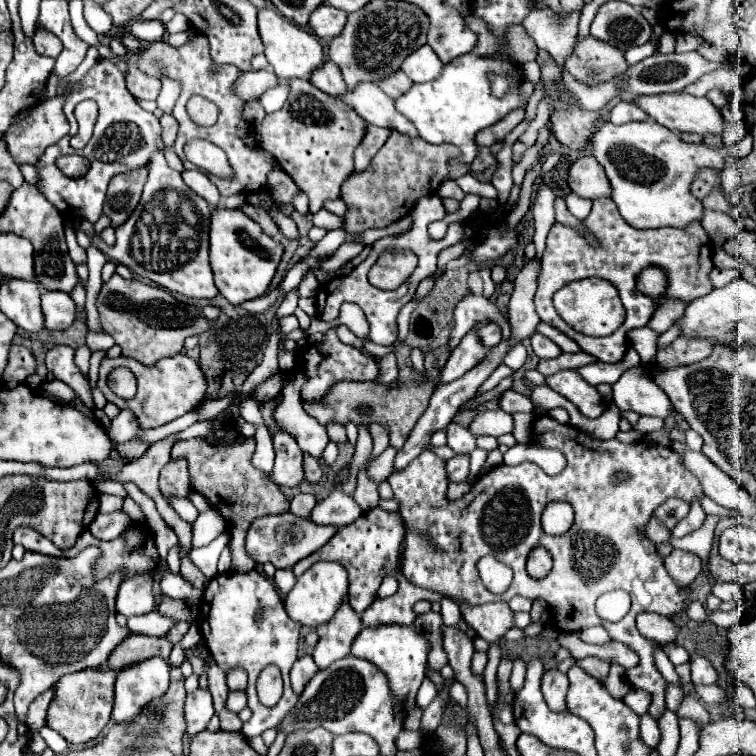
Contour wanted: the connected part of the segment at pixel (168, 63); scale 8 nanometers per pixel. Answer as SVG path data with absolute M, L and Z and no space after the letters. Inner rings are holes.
M198 34L194 36L192 40L188 40L182 48L172 48L168 42L164 40L158 40L158 42L152 42L148 44L148 48L144 52L138 52L138 68L146 74L146 76L154 76L154 78L160 78L162 74L172 78L172 80L180 80L182 82L182 94L174 106L174 118L178 120L180 124L180 130L178 130L178 138L176 138L176 154L180 156L180 160L184 162L184 166L188 170L194 170L194 164L188 162L184 158L184 144L192 138L204 138L212 144L216 144L218 148L222 148L228 156L228 162L234 170L234 176L232 180L222 180L222 178L216 178L216 176L210 176L210 180L220 188L220 194L226 198L226 196L232 196L232 194L250 194L250 192L258 192L266 186L266 180L268 180L268 172L274 170L274 166L270 164L270 160L260 152L260 148L256 146L256 138L254 138L254 126L248 124L248 120L244 120L242 116L242 108L244 108L244 100L236 94L234 90L234 84L238 80L238 76L242 74L238 68L234 66L222 66L218 70L218 74L212 72L212 60L210 60L210 49L208 38L204 34ZM156 64L162 64L162 70L158 70ZM194 94L200 94L208 100L212 100L218 110L220 110L220 116L218 116L218 122L210 128L204 128L204 126L198 126L190 120L188 112L186 112L186 102L190 96Z

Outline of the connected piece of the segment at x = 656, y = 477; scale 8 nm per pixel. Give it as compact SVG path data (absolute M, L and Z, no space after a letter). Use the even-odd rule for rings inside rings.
M550 416L536 418L534 428L532 428L532 438L534 438L534 444L544 446L544 448L556 448L566 456L566 468L560 474L548 476L540 466L536 466L532 462L522 462L518 466L502 464L502 466L492 468L490 472L480 474L474 488L470 488L470 494L462 496L458 502L452 502L446 497L449 483L445 469L446 462L430 450L422 452L402 472L390 474L388 482L394 490L394 500L398 502L404 522L410 526L410 530L406 532L406 552L404 552L404 562L402 562L402 574L412 584L416 584L420 588L458 598L470 606L478 606L478 604L492 601L508 602L512 596L519 595L530 598L530 600L544 598L548 602L548 606L554 610L554 616L558 618L558 628L566 630L566 632L574 632L580 628L602 624L614 640L626 644L628 648L632 648L640 656L640 664L634 670L626 670L626 678L634 688L642 688L652 694L652 704L650 704L648 712L654 718L658 718L666 708L666 702L664 702L666 680L662 678L662 674L656 670L656 664L654 664L656 642L650 642L638 634L634 618L638 612L658 612L664 616L672 616L672 614L680 612L684 608L684 600L686 600L686 594L690 592L690 588L678 588L676 584L672 584L672 578L668 576L668 572L662 564L664 560L656 552L656 544L644 536L644 526L652 518L654 510L666 498L676 496L676 498L684 498L686 502L690 502L694 496L702 496L700 482L696 480L694 474L690 474L680 464L680 456L674 450L662 448L656 444L648 446L644 440L634 442L634 444L622 444L616 438L592 440L588 434L580 432L578 428L568 426L568 424L560 424ZM616 472L626 472L628 480L614 484ZM548 502L568 502L568 504L572 504L572 508L576 512L572 528L562 536L548 536L548 534L544 534L544 530L540 526L542 508ZM532 520L538 522L538 534L532 534L528 528L532 524ZM422 532L428 532L432 536L432 540L436 542L436 548L432 548L430 544L426 544L422 540L422 536L420 536ZM538 546L546 548L554 560L552 572L544 580L534 580L526 572L526 558ZM486 554L490 554L498 562L510 566L514 572L514 580L512 580L510 588L500 596L488 592L478 578L476 562ZM616 588L630 594L632 606L630 606L630 612L624 616L624 620L612 624L612 622L604 622L596 614L594 604L600 594L616 590Z

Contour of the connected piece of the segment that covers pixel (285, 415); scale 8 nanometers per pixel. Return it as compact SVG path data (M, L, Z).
M294 376L286 382L286 386L280 392L282 398L274 410L274 420L280 426L280 430L296 438L302 452L320 458L330 440L326 428L318 424L316 418L308 416L308 412L304 412L302 398L300 398L302 384L304 384L302 376Z

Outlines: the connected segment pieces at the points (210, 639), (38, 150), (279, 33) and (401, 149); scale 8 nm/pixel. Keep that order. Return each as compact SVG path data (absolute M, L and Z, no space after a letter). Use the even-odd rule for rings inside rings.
M256 570L246 572L246 574L224 572L224 574L214 576L204 590L200 609L199 616L202 616L200 631L203 639L206 640L210 656L214 658L218 668L224 672L228 672L232 668L244 668L248 674L248 688L250 688L250 704L248 706L252 710L252 718L250 718L250 730L246 730L246 736L248 738L260 736L264 730L276 728L280 724L280 720L286 716L286 712L290 712L294 708L294 704L298 702L298 694L294 694L294 690L290 686L288 672L290 672L294 660L298 658L298 638L300 638L300 628L302 628L300 622L294 622L292 618L286 616L286 610L284 610L284 604L282 604L282 598L280 598L276 586ZM268 664L276 664L282 670L282 678L284 678L284 694L274 708L262 706L258 696L256 696L256 678L258 678L260 670Z
M54 96L34 106L28 118L12 124L4 140L12 148L16 164L36 164L44 150L56 144L66 132L68 122L62 112L62 98Z
M264 8L258 12L258 28L260 28L262 42L266 46L264 54L280 80L290 80L290 78L310 80L312 72L316 68L320 68L320 64L324 64L324 50L322 50L320 42L316 40L316 36L298 28L296 24L292 24L290 20L286 20L278 12L274 12L272 8Z
M392 132L368 168L364 172L352 172L342 184L340 198L348 206L344 214L344 230L348 234L362 234L370 228L386 228L408 216L416 200L434 194L446 178L456 180L458 176L470 172L468 164L450 164L450 160L458 156L460 150L452 144L428 144L422 138L412 140L404 134Z

